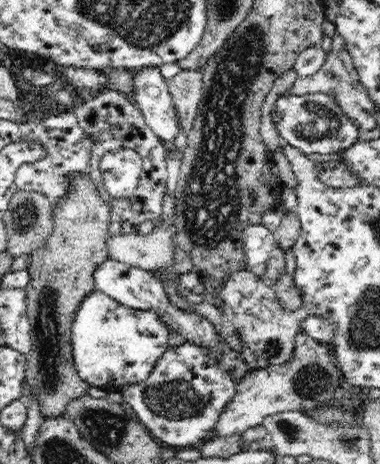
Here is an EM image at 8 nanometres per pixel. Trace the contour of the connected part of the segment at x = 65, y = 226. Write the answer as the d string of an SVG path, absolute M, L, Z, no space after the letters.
M87 176L74 182L69 196L60 205L54 205L54 213L54 233L45 246L30 254L30 282L25 288L32 348L24 364L26 387L39 404L43 419L66 416L68 402L88 395L91 388L90 382L85 382L78 373L70 340L75 313L96 289L94 274L108 259L105 238L110 234L111 209L99 198Z

